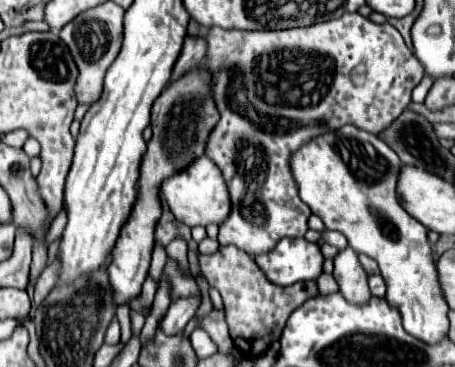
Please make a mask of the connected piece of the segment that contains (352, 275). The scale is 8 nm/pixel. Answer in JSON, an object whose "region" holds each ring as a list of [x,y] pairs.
{"region":[[[347,247],[337,253],[333,277],[339,283],[339,291],[349,303],[367,303],[371,293],[367,287],[367,273],[363,271],[357,253]]]}

